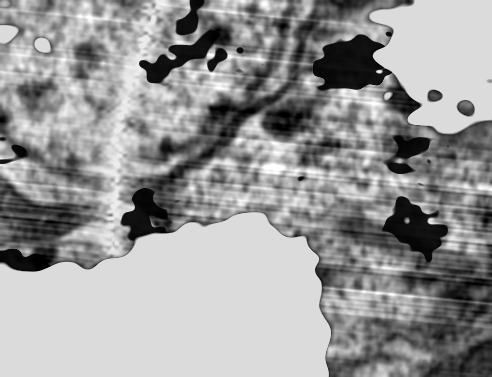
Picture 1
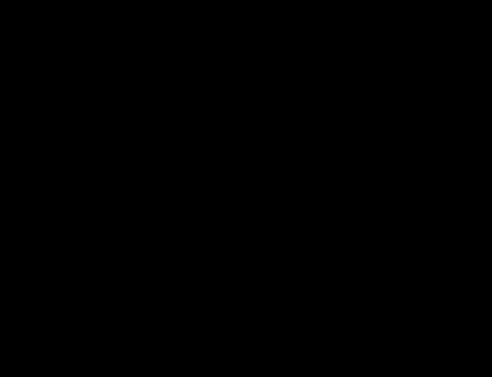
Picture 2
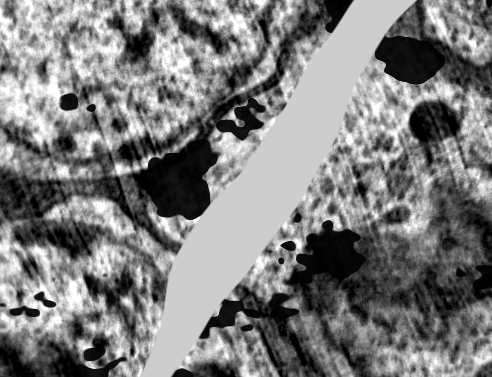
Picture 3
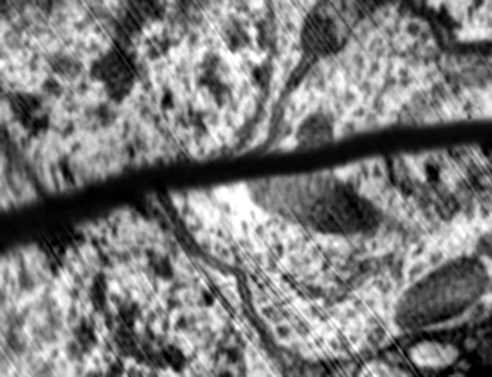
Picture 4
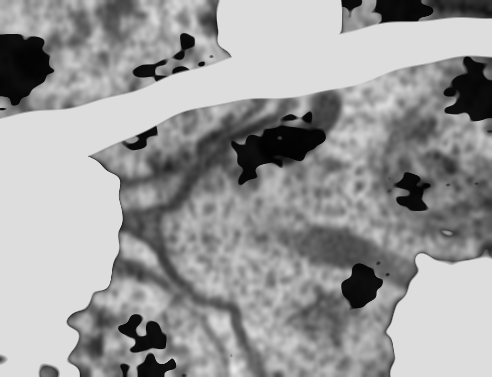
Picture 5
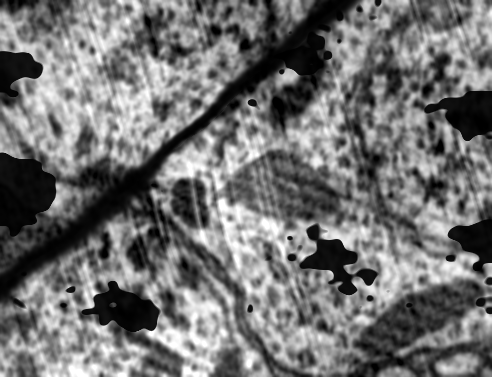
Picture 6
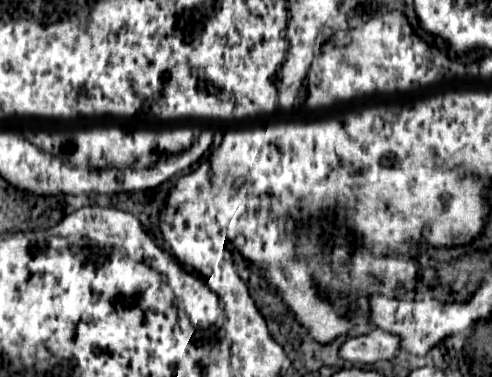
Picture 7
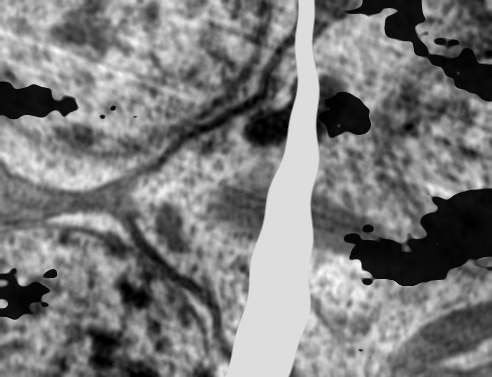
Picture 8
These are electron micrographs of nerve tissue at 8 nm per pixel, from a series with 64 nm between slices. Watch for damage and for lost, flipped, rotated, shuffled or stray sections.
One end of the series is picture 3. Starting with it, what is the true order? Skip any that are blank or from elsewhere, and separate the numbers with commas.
3, 7, 1, 5, 4, 8, 6

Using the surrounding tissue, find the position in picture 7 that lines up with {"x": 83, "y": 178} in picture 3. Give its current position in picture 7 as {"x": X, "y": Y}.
{"x": 94, "y": 189}

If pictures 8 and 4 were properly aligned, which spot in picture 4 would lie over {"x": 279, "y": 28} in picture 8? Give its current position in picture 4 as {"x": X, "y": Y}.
{"x": 280, "y": 66}

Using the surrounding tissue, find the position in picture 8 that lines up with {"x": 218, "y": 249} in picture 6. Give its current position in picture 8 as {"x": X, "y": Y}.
{"x": 202, "y": 280}

